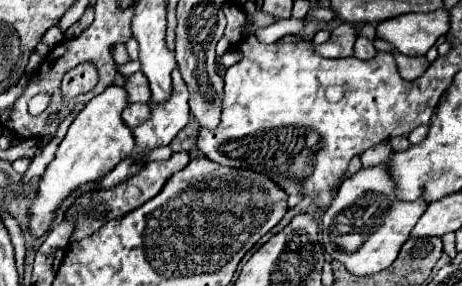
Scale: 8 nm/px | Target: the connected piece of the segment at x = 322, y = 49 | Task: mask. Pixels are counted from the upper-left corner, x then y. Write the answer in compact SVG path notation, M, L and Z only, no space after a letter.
M339 24L333 32L331 32L331 38L321 44L321 46L315 46L313 50L319 54L319 56L325 56L325 58L343 58L343 56L351 56L353 54L353 40L357 38L357 32L355 32L355 26L353 24Z

